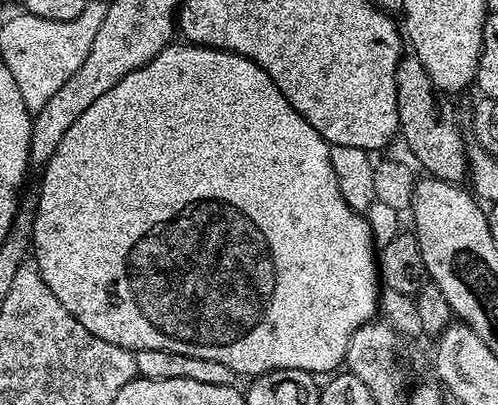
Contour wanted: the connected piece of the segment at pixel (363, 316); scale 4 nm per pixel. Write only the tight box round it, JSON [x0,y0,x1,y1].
[30,43,382,379]

